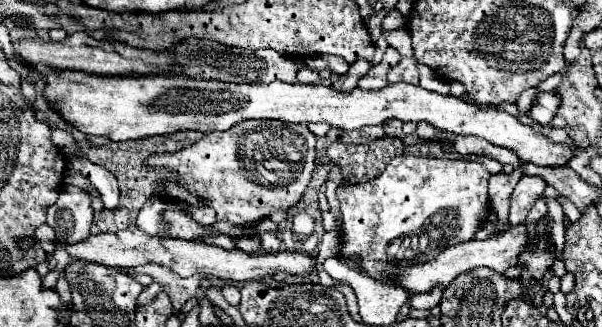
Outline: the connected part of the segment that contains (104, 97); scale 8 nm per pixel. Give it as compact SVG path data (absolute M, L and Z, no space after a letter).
M53 71L45 75L45 99L53 111L57 111L71 127L79 129L85 135L107 137L111 141L129 141L129 139L143 139L151 135L165 135L175 131L227 131L235 123L245 119L279 119L285 123L319 123L325 121L331 127L347 129L361 129L365 125L381 125L383 121L395 117L401 121L427 121L433 127L457 135L475 135L481 137L497 147L507 147L517 153L521 165L533 163L539 167L563 167L575 155L575 147L567 143L553 143L543 133L535 133L531 127L521 125L515 115L497 109L479 109L475 105L463 103L457 97L443 97L439 93L427 91L417 85L409 83L393 83L379 91L365 91L353 89L349 93L335 91L323 85L301 85L301 83L281 83L273 81L269 85L235 85L235 83L221 83L221 81L201 81L183 75L147 75L147 77L103 77L103 75L89 75L83 71Z

